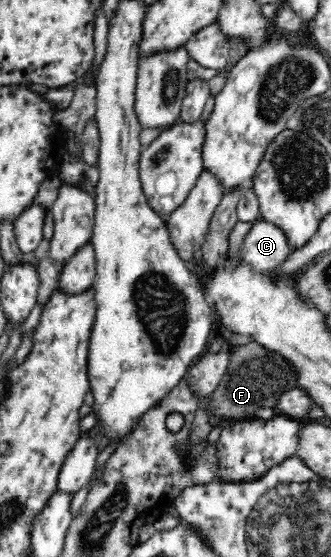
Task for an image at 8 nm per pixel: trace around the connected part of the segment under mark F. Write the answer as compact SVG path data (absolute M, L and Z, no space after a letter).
M250 342L247 345L228 349L229 369L221 385L210 395L209 408L215 423L227 422L233 418L253 417L261 408L274 408L282 392L295 389L294 370L278 354Z

